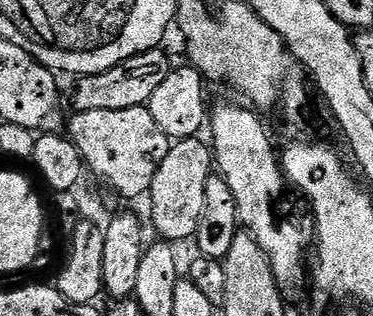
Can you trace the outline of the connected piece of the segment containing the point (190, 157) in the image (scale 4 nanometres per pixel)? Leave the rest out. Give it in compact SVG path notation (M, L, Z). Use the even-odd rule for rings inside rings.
M200 137L175 140L168 148L166 161L158 165L150 200L152 199L152 223L161 240L191 240L196 234L206 205L206 181L214 173L214 152L202 140Z

